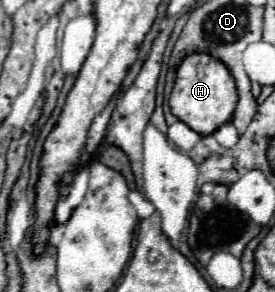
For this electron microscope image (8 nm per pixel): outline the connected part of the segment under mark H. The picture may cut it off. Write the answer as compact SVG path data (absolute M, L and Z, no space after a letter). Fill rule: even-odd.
M193 52L185 56L185 60L177 66L175 86L169 98L171 112L183 120L189 128L199 132L201 136L213 134L223 122L227 122L237 106L237 88L231 72L223 62L205 52Z

